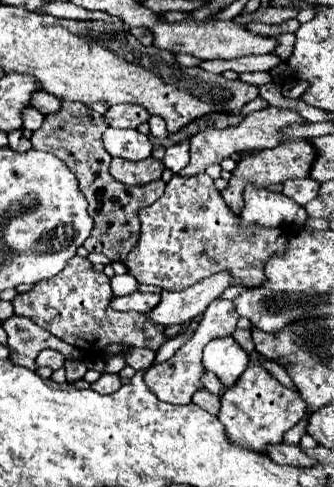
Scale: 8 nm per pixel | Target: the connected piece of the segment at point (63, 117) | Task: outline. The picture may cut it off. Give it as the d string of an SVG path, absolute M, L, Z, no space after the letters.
M61 102L61 108L53 114L47 114L41 128L33 132L31 144L35 150L45 150L55 154L59 160L67 164L67 168L77 176L79 190L89 202L89 214L95 220L91 236L83 242L87 252L105 254L111 262L127 258L133 250L135 242L139 242L139 218L137 212L149 204L153 204L165 190L163 180L147 182L147 186L127 186L117 182L111 172L111 154L107 154L103 146L103 132L107 130L107 122L101 114L91 110L87 104L79 102Z

